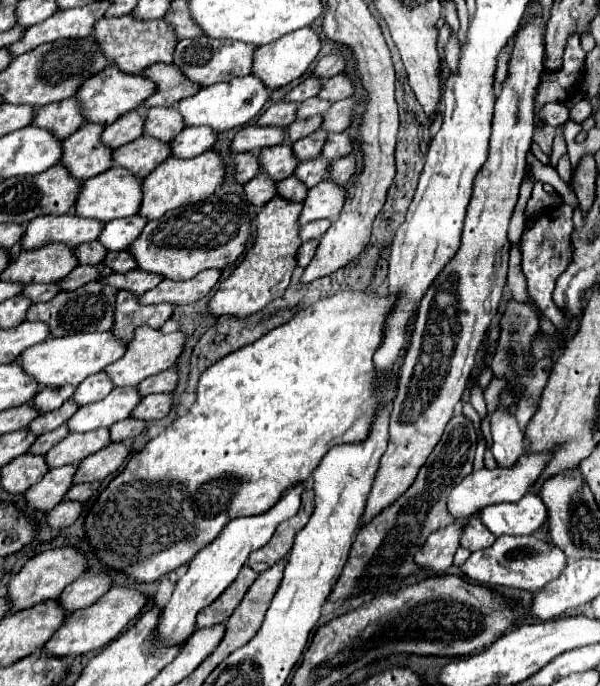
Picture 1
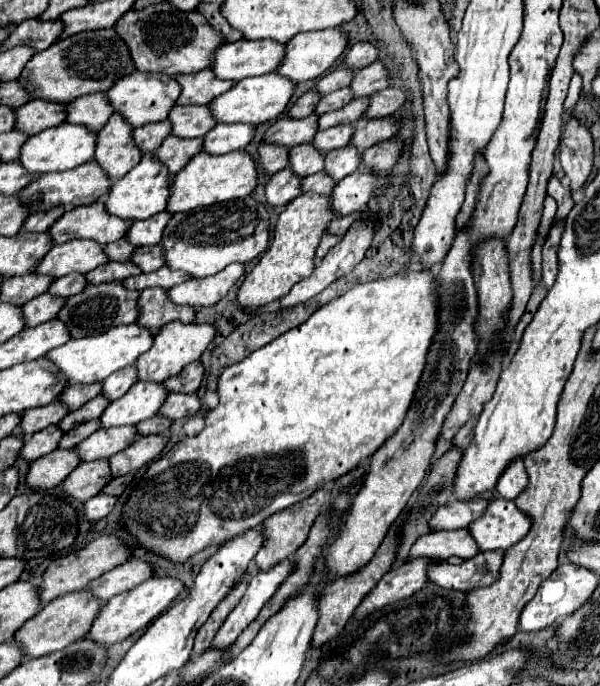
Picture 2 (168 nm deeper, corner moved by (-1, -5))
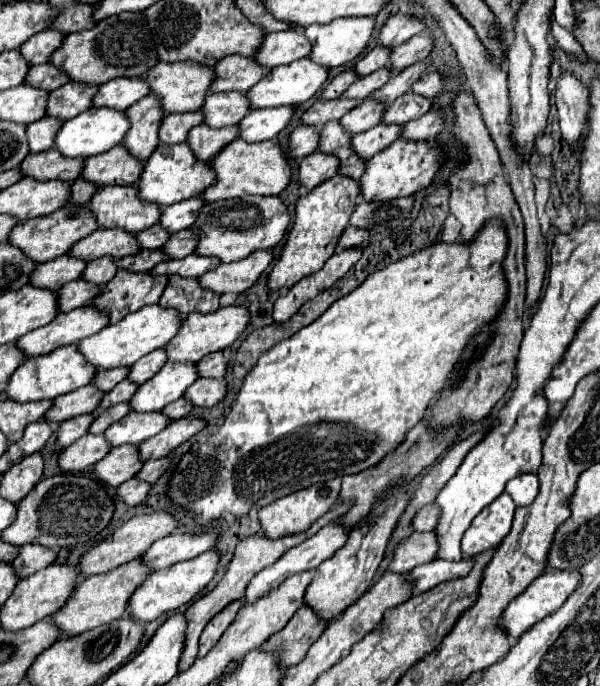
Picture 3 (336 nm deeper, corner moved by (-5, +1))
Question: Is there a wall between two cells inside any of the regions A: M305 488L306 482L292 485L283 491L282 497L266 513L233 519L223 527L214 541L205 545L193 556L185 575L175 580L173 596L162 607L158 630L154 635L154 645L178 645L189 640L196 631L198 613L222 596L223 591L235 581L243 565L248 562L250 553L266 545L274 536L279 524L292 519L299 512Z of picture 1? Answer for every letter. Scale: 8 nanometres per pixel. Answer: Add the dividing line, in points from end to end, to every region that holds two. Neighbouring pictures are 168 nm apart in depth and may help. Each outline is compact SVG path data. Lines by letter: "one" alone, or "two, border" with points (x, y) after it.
A: one

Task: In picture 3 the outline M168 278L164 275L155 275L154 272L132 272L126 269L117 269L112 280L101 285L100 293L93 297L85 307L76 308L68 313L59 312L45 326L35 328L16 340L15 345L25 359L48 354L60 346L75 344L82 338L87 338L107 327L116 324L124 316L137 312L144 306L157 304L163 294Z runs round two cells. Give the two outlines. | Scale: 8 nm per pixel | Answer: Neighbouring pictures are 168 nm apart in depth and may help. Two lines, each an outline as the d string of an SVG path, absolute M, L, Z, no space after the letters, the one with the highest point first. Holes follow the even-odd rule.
M117 269L112 280L101 285L100 293L86 306L105 315L109 324L116 324L144 306L157 304L167 280L166 276L154 272Z
M80 307L68 313L59 312L45 326L35 328L16 340L25 359L48 354L60 346L75 344L109 325L109 319L91 307Z

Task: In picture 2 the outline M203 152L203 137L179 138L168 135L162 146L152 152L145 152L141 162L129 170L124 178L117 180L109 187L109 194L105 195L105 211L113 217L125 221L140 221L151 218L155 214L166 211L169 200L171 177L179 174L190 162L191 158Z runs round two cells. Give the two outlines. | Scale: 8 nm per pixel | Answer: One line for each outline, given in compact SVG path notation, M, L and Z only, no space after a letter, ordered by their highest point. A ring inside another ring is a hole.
M168 135L162 146L154 151L154 155L170 170L171 177L179 174L190 162L191 158L203 152L203 137L179 138Z
M145 152L136 167L109 187L109 194L105 195L104 199L105 211L125 221L134 222L151 218L155 214L166 211L170 184L170 170L152 152Z

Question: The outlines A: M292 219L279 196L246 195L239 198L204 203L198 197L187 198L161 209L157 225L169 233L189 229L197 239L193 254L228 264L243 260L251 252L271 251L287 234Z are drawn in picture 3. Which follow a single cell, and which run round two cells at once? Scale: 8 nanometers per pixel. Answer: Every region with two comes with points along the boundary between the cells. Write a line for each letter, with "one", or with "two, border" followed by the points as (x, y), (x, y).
A: two, border (205, 203), (197, 211), (195, 218), (188, 226), (189, 228)

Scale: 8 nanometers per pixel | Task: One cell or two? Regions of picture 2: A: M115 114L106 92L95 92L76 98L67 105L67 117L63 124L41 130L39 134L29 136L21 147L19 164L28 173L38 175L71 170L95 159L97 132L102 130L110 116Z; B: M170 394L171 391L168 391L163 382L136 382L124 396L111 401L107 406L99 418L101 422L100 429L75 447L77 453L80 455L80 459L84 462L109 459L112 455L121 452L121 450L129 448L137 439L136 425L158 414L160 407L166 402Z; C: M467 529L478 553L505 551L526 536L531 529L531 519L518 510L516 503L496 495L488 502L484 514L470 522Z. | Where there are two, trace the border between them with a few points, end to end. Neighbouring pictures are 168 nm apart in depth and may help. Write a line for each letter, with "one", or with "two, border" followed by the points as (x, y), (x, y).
A: two, border (65, 121), (82, 123), (96, 132)
B: two, border (135, 425), (126, 424), (101, 427)
C: one

